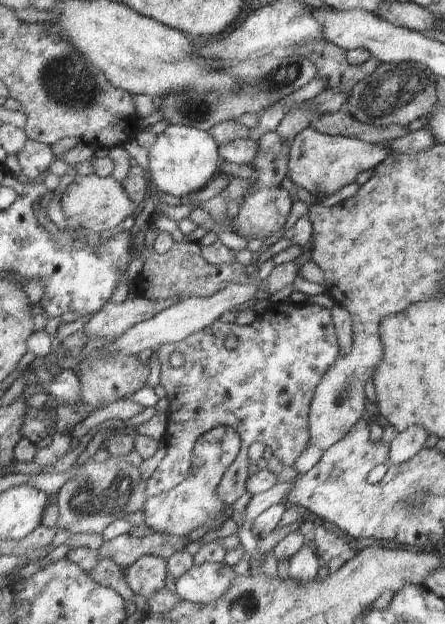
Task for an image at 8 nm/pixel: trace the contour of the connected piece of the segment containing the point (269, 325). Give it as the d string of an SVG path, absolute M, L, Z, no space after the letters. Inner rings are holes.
M286 299L279 303L269 303L269 306L256 313L255 319L245 326L239 326L234 322L222 322L218 318L204 329L185 337L184 341L162 344L156 351L161 364L160 383L168 399L166 432L163 438L163 444L167 449L157 469L147 480L147 494L154 497L180 485L187 477L191 451L198 436L212 428L226 426L234 429L241 441L238 457L227 467L222 481L216 487L218 499L227 506L232 505L245 491L248 463L246 449L251 443L263 443L271 449L272 455L276 456L283 466L288 467L293 464L297 455L303 452L309 436L307 415L312 395L315 395L315 387L332 365L332 361L339 357L330 309L323 299L302 303ZM228 333L232 333L237 339L236 347L232 350L224 346L224 337ZM176 352L184 355L184 365L181 368L171 365L171 355Z

